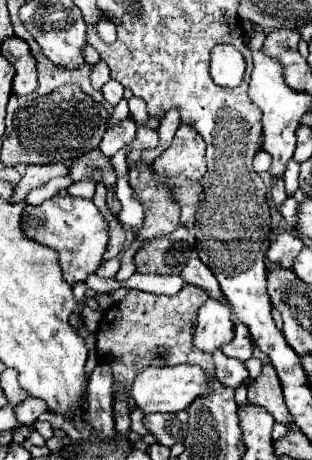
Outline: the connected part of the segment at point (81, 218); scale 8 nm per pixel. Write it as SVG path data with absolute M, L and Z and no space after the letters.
M54 195L38 207L28 205L22 215L22 229L34 241L40 241L42 245L48 245L58 251L60 267L70 285L84 281L88 275L96 273L102 263L102 253L108 241L108 223L90 199Z

